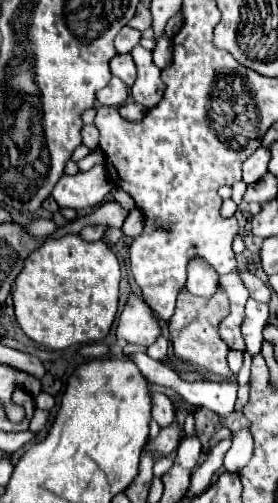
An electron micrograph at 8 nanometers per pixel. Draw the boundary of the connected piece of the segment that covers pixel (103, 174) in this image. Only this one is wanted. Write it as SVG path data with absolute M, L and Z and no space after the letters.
M103 164L93 166L87 172L77 172L75 176L63 174L53 188L53 198L61 208L93 208L105 200L113 190L113 182Z

